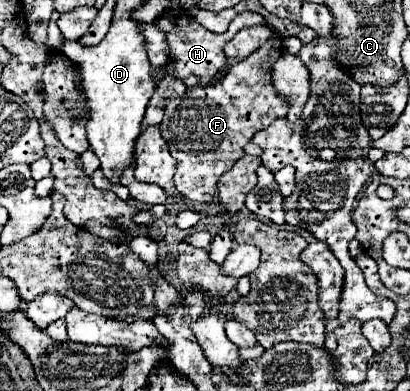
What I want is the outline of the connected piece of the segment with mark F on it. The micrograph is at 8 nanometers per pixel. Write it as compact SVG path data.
M273 34L249 58L231 66L223 80L205 88L187 88L181 98L173 98L165 106L165 116L159 128L177 160L173 180L183 196L197 202L211 202L221 174L243 156L243 148L253 134L287 116L287 98L277 94L271 78L271 66L281 56L281 36Z

